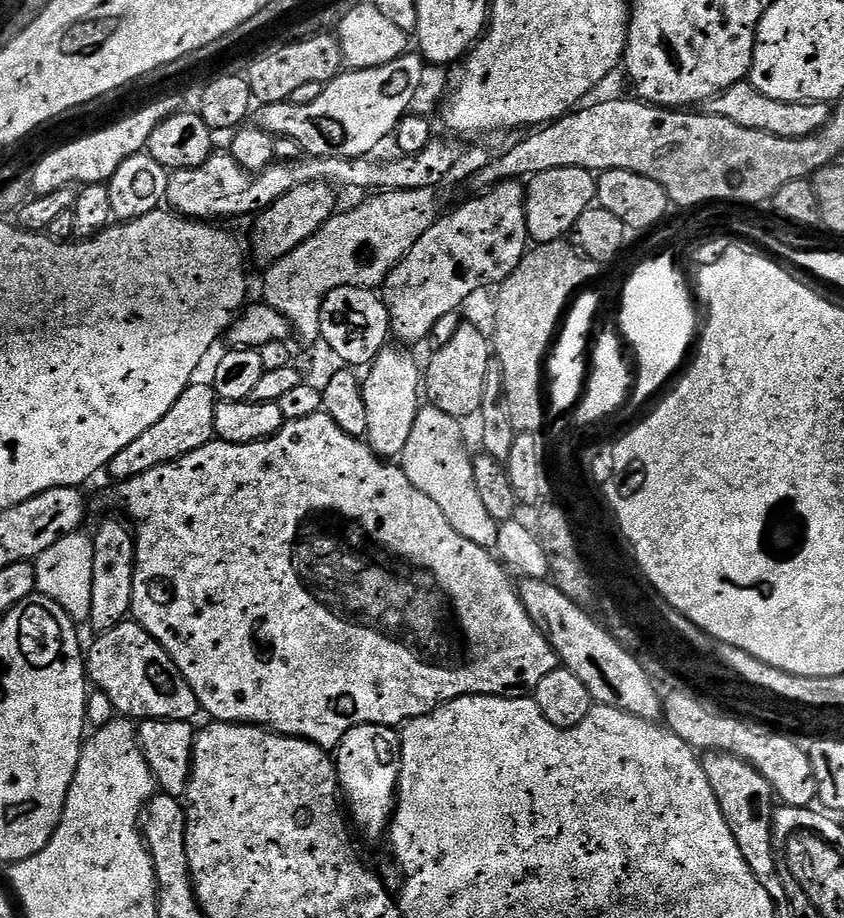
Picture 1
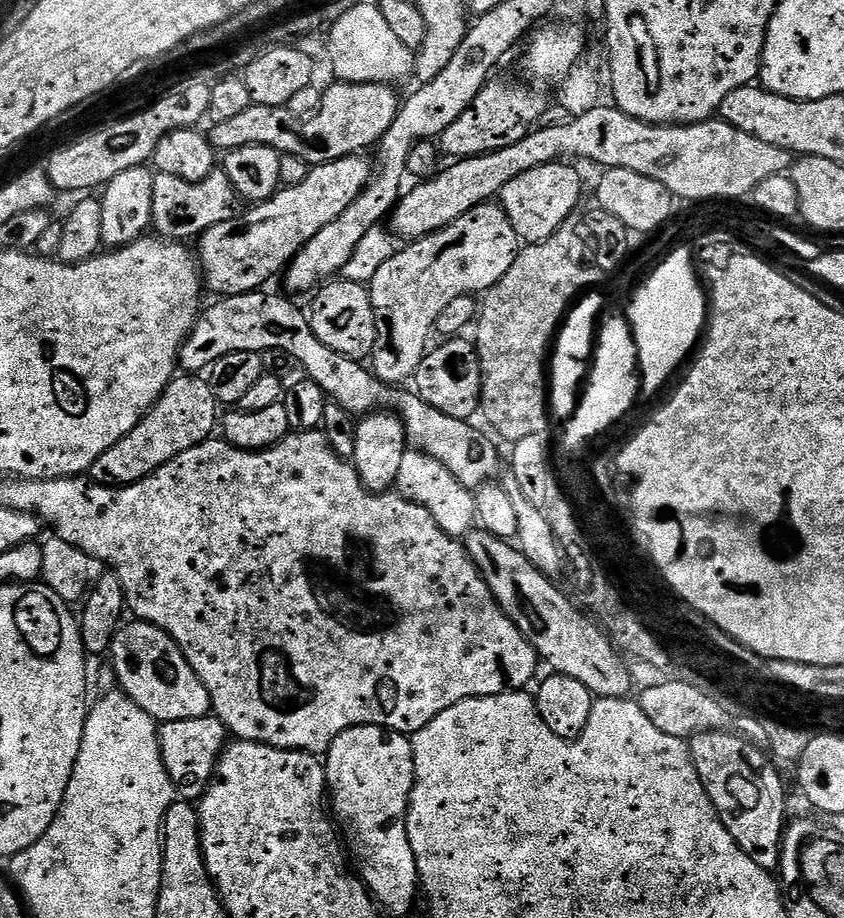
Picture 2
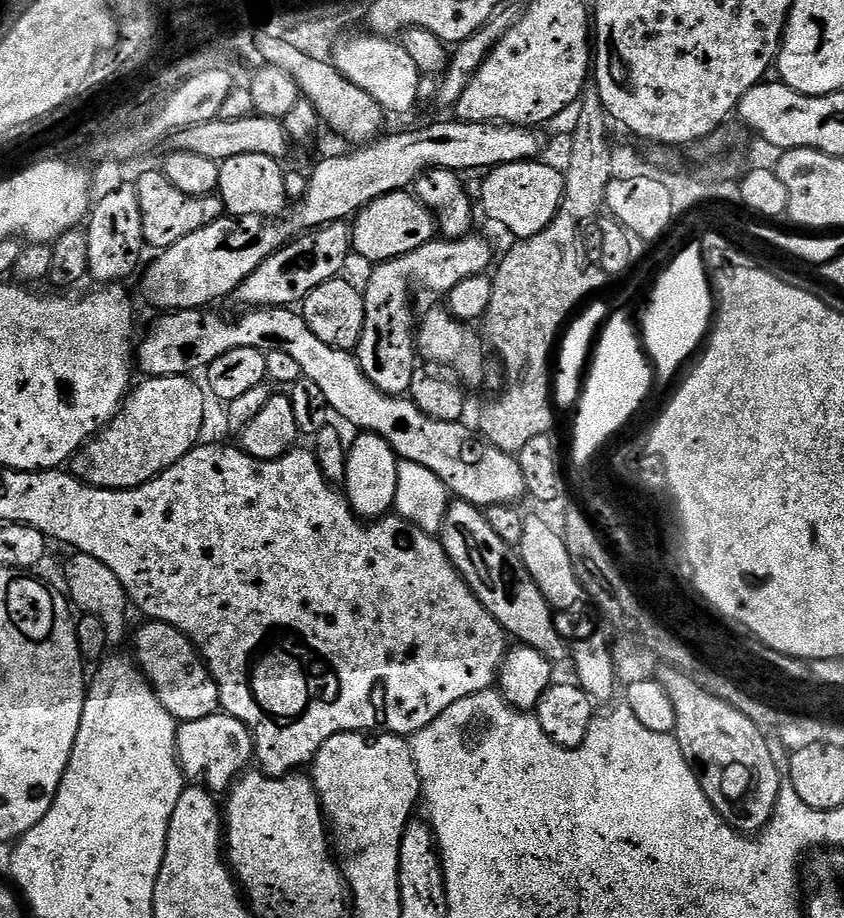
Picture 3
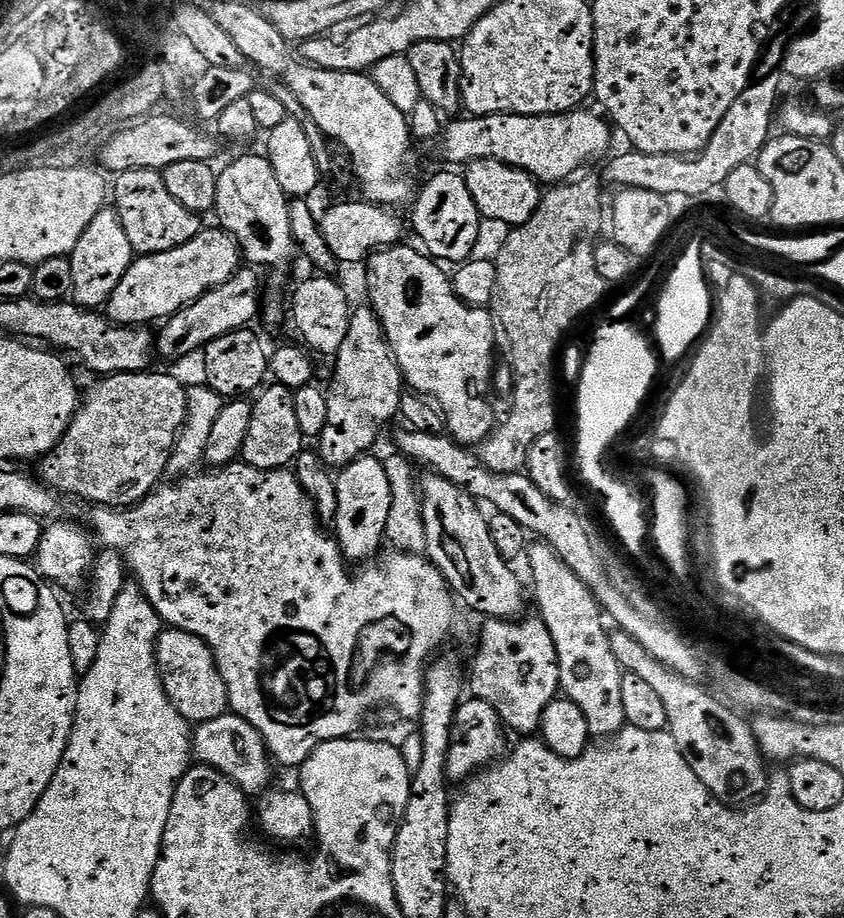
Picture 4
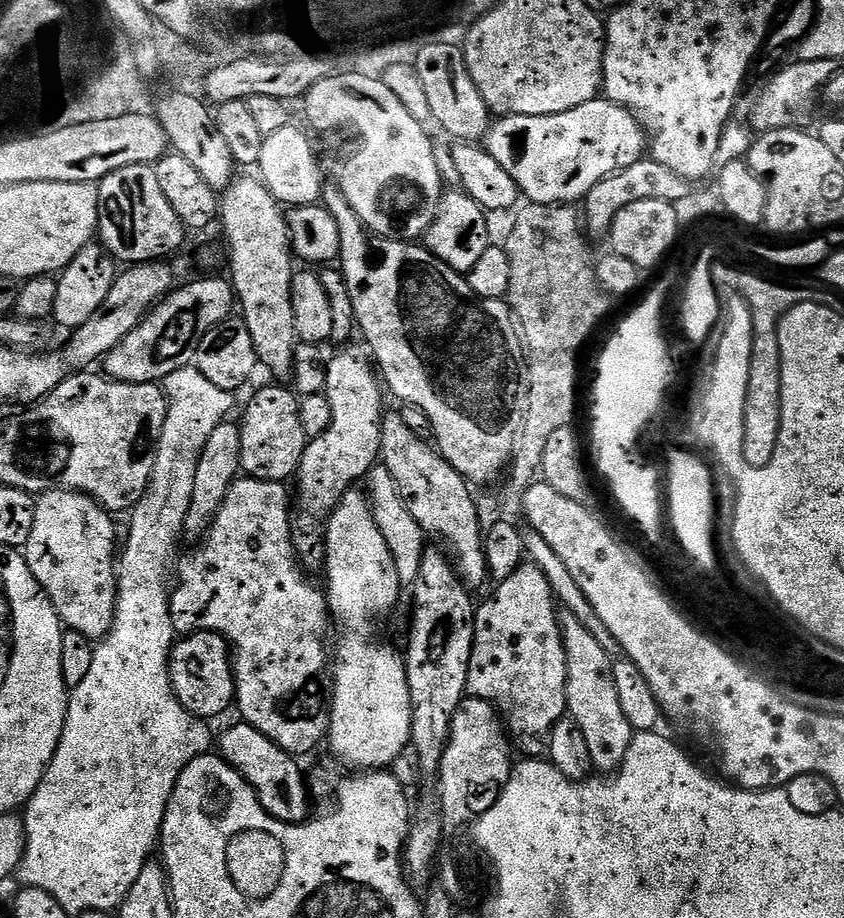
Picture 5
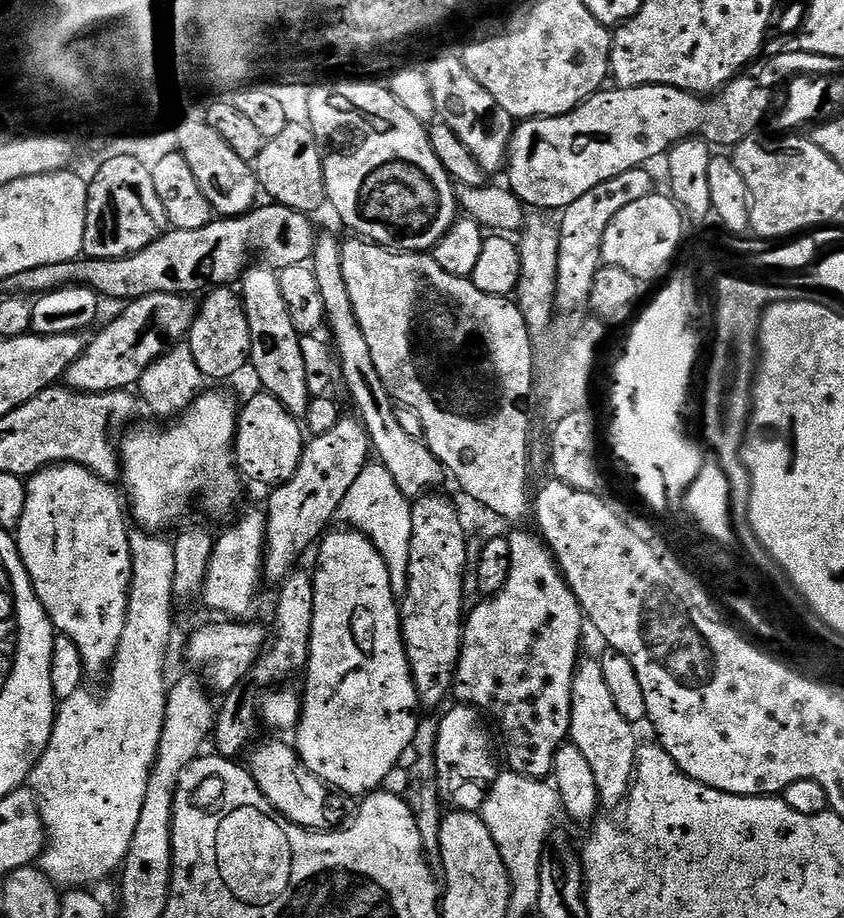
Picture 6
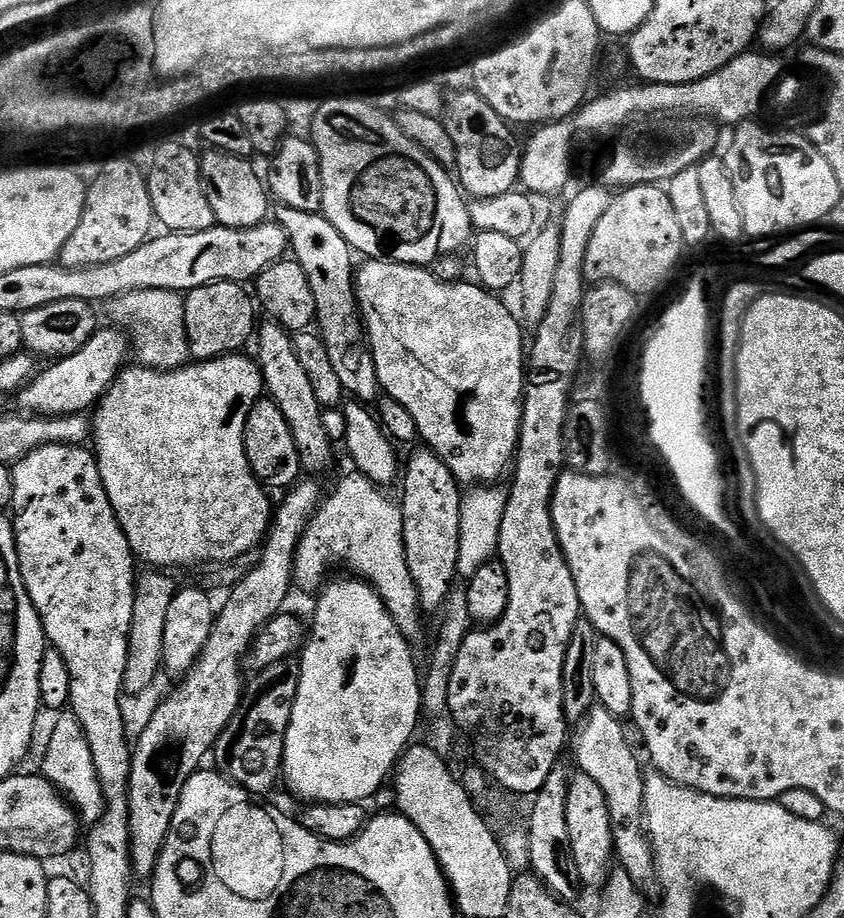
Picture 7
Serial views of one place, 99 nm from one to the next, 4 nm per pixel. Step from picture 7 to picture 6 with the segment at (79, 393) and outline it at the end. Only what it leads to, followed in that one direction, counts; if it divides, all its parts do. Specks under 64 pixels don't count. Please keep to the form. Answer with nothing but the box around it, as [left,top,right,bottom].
[67,292,197,392]

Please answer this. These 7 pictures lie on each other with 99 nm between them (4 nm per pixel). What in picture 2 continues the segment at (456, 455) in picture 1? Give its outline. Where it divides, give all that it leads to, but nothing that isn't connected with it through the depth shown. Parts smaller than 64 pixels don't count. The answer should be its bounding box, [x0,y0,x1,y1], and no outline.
[395,451,477,538]

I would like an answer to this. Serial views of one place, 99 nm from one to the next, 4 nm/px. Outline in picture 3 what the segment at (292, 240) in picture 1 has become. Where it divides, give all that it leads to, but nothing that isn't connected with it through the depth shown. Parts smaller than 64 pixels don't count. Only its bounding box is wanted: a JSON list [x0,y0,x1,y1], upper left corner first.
[144,118,544,310]

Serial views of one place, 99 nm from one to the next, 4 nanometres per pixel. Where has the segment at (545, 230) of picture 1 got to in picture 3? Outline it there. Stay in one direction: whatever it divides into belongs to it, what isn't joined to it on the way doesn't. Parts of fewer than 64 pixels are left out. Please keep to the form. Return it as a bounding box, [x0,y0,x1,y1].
[478,159,564,240]

